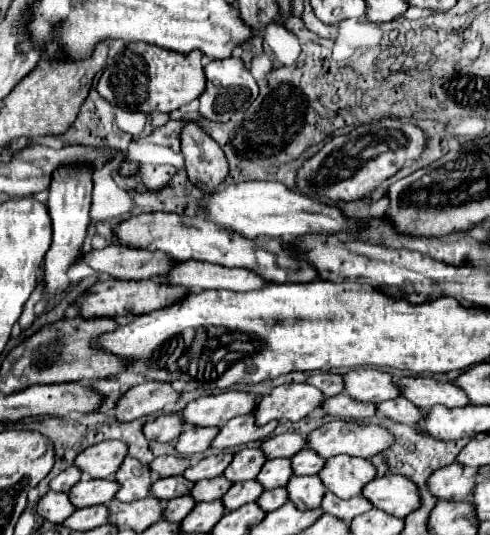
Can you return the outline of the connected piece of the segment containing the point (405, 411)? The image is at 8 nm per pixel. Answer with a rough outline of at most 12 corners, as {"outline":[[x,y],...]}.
{"outline":[[405,397],[383,401],[377,407],[397,423],[415,425],[425,419]]}

